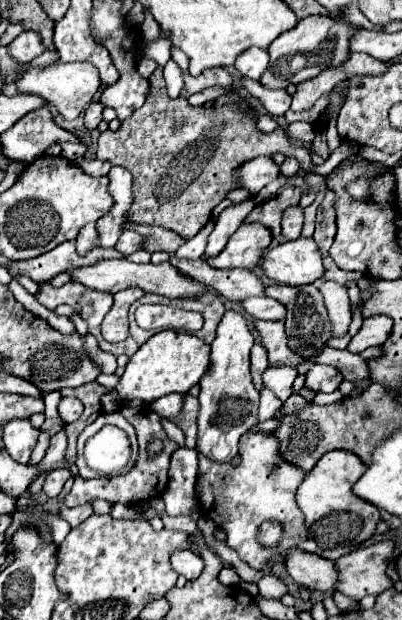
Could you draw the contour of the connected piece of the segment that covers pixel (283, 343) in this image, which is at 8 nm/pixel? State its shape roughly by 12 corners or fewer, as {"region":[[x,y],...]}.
{"region":[[256,320],[270,366],[300,368],[282,322]]}

